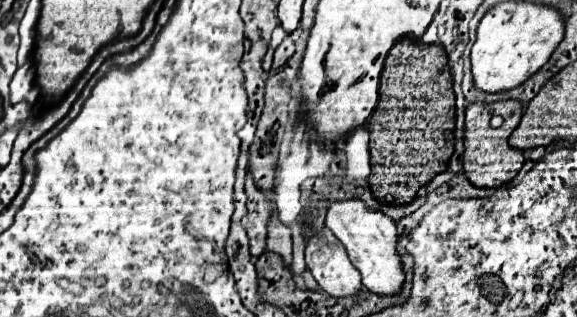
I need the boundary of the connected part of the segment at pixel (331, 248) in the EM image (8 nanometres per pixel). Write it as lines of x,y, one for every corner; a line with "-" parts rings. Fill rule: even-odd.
323,228
319,234
309,238
305,260
319,288
329,296
347,298
363,290
361,274
349,262
345,248
329,228

